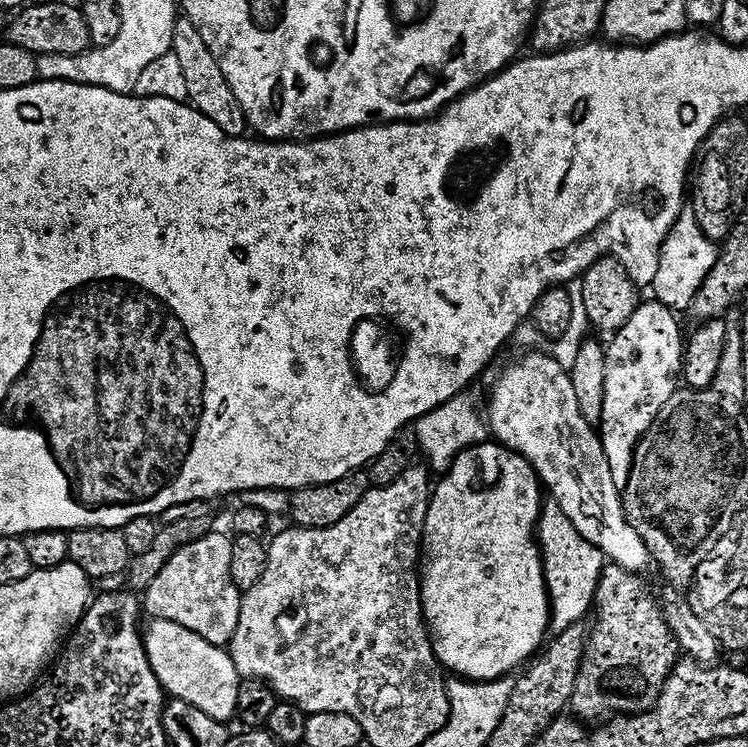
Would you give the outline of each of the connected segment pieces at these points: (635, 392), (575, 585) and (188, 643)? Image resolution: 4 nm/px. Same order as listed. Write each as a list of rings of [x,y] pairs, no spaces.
[[[641,303],[634,318],[611,337],[612,345],[607,345],[603,411],[620,427],[620,436],[628,448],[657,423],[668,400],[678,391],[686,359],[686,336],[684,340],[679,318],[664,304]]]
[[[563,510],[555,511],[545,511],[541,515],[538,543],[550,597],[550,624],[557,633],[562,633],[577,627],[591,608],[593,611],[596,588],[604,575],[606,557],[583,536],[575,520],[571,520]]]
[[[153,619],[145,633],[145,648],[151,666],[165,691],[173,698],[210,714],[210,718],[232,722],[240,711],[242,677],[232,661],[231,651],[211,644],[194,632],[169,620]]]

